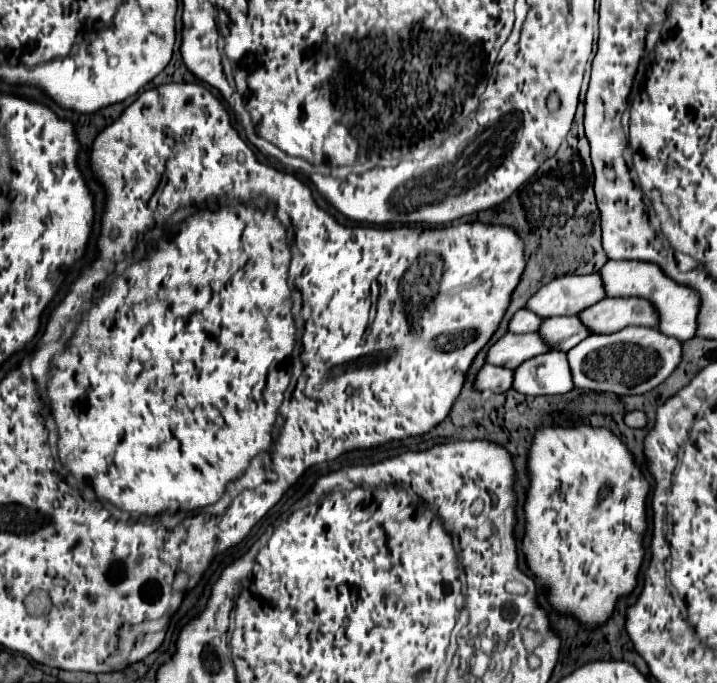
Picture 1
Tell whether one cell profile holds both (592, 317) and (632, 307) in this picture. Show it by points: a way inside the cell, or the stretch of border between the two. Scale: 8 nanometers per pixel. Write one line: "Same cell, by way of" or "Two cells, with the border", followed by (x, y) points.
Same cell, by way of (609, 313)

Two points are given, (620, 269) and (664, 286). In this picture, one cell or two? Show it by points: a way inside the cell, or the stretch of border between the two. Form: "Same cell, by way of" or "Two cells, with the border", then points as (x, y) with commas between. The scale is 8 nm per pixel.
Same cell, by way of (635, 276), (655, 275)

